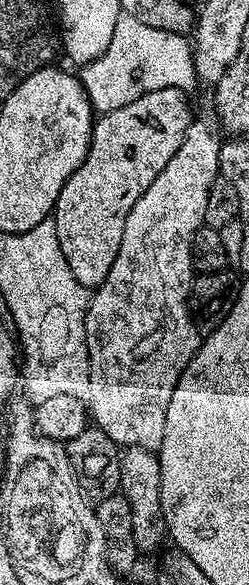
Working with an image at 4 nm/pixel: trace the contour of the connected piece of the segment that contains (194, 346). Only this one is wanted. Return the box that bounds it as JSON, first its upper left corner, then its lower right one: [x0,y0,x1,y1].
[85,117,221,452]

